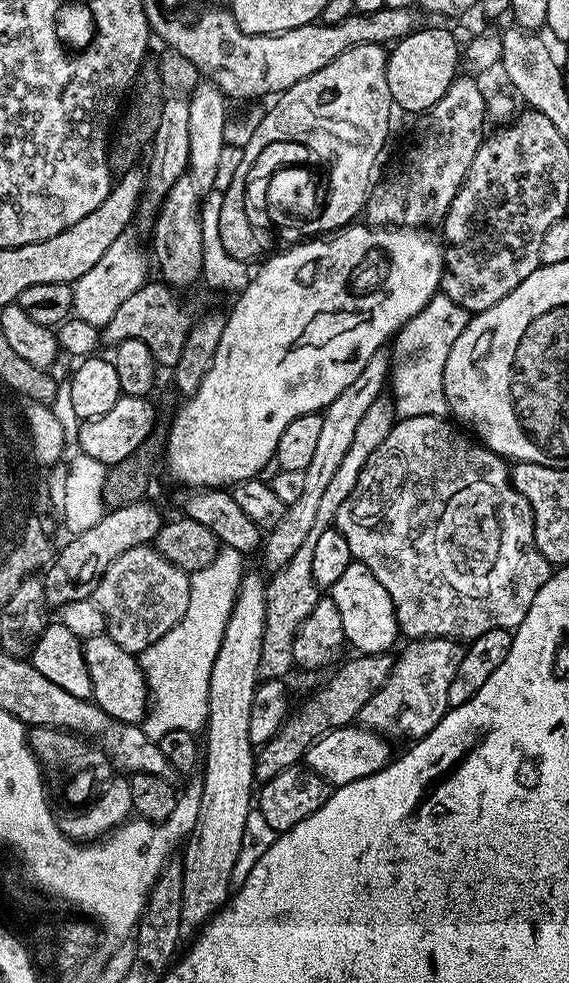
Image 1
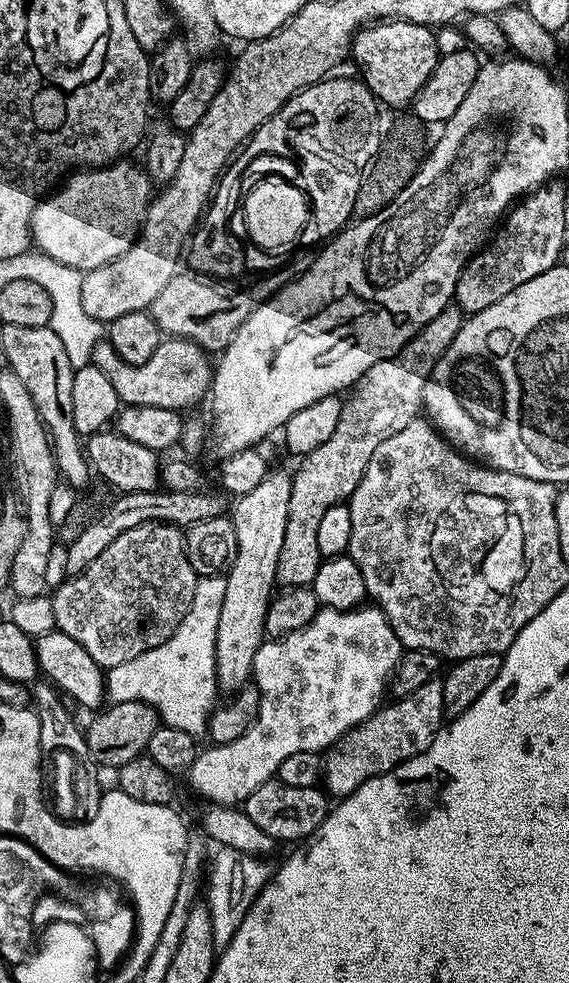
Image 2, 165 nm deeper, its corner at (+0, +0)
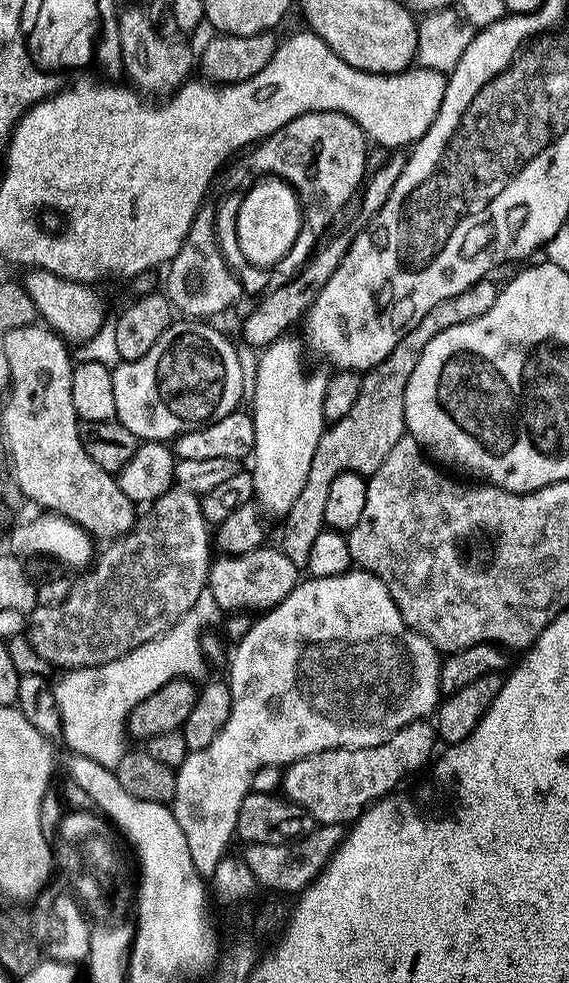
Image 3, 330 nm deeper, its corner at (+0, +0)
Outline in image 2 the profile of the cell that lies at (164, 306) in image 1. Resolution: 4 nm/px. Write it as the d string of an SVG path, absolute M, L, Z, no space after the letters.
M300 250L296 256L295 270L280 266L269 271L263 277L265 280L260 280L253 286L253 300L244 292L238 293L237 296L224 296L222 289L215 288L215 283L209 282L199 275L177 274L174 278L170 278L170 282L166 282L165 288L158 293L158 298L154 298L150 309L152 317L154 322L158 322L161 333L165 337L189 340L209 354L219 354L234 338L234 334L240 329L242 322L246 322L246 318L254 307L254 301L263 302L272 299L275 293L282 291L290 281L295 280L298 273L310 270L313 259L311 251Z

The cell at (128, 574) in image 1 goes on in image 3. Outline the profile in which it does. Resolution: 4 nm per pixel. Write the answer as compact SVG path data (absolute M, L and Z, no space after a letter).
M180 485L173 487L164 495L160 495L154 500L149 508L137 519L135 530L126 536L123 536L118 541L113 541L109 548L102 556L97 555L91 566L76 578L72 583L70 594L60 604L38 605L28 615L26 637L31 644L34 652L40 659L43 659L51 667L60 667L60 670L71 670L74 668L93 668L98 665L105 665L106 662L116 661L120 657L124 657L130 650L137 649L138 646L145 645L146 642L153 641L154 638L160 637L170 629L171 626L177 624L178 619L182 618L190 607L194 606L195 599L199 594L207 589L208 567L212 561L212 536L210 526L202 514L200 497L193 494L192 491L186 490Z

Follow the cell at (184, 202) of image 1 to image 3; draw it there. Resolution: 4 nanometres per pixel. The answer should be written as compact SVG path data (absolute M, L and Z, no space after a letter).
M128 8L118 16L118 38L120 39L120 53L124 63L123 71L133 85L141 93L152 98L164 98L176 91L193 75L198 60L194 55L194 48L188 44L179 44L176 40L167 40L156 33L152 20L140 8Z

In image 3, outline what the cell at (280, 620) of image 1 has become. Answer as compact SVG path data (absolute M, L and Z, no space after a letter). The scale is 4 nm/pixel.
M485 278L462 294L454 294L454 298L442 298L442 302L432 307L418 321L418 326L414 326L414 330L410 330L410 334L406 334L402 342L398 342L398 346L394 346L394 350L390 350L390 354L386 354L386 358L378 362L378 366L369 368L361 375L362 390L358 390L358 398L354 398L354 406L350 406L346 418L325 427L322 438L318 438L318 447L314 449L310 474L306 474L306 486L302 486L298 498L294 498L294 506L290 506L288 513L282 517L284 529L280 532L278 547L286 554L286 558L290 558L290 562L294 562L296 568L307 569L314 538L318 538L318 534L325 531L324 511L330 482L334 482L338 474L347 472L356 472L365 478L372 476L378 470L378 466L386 462L386 454L390 454L394 442L398 442L398 438L405 436L406 382L410 374L414 374L414 366L418 366L418 358L422 350L430 346L430 338L438 338L438 334L442 334L442 330L450 326L470 322L486 314L486 310L494 306L499 293L498 284L495 284L492 278Z

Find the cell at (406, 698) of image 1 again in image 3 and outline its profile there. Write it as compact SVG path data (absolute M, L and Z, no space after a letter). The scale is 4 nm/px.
M427 719L402 726L386 742L369 748L331 748L287 765L282 772L282 792L302 806L317 825L354 822L370 804L395 793L411 772L427 765L437 751L435 727Z

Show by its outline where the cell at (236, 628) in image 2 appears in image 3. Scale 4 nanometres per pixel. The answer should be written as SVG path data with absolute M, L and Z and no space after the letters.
M288 334L281 336L259 353L256 381L250 384L250 415L254 422L250 471L256 491L254 500L261 513L269 512L276 518L288 513L302 486L306 486L314 449L326 427L322 402L326 398L328 376L304 369L305 345L290 337Z

